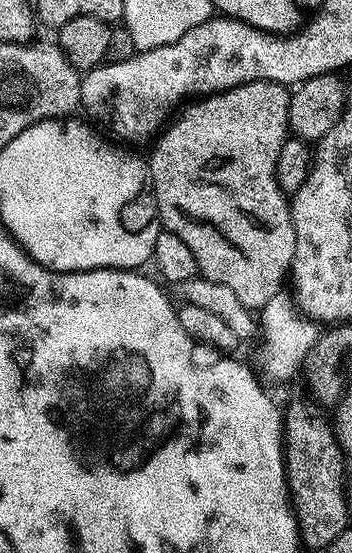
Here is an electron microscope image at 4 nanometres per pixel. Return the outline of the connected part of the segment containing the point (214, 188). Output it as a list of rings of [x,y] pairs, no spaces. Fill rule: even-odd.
[[[254,81],[226,89],[223,93],[200,96],[186,106],[188,109],[171,126],[168,124],[158,134],[154,142],[156,145],[151,149],[151,161],[149,157],[149,189],[155,192],[155,209],[159,212],[158,224],[166,232],[177,235],[177,239],[181,239],[181,243],[185,243],[185,247],[193,251],[193,259],[197,259],[197,267],[202,276],[213,283],[225,283],[225,287],[230,287],[233,295],[237,295],[237,299],[241,299],[241,303],[245,303],[245,307],[252,311],[262,311],[265,303],[269,303],[269,299],[273,299],[273,295],[277,295],[284,288],[283,280],[288,280],[295,254],[291,203],[288,194],[284,193],[279,185],[278,175],[282,148],[285,147],[289,136],[287,109],[290,105],[291,93],[275,81]]]

